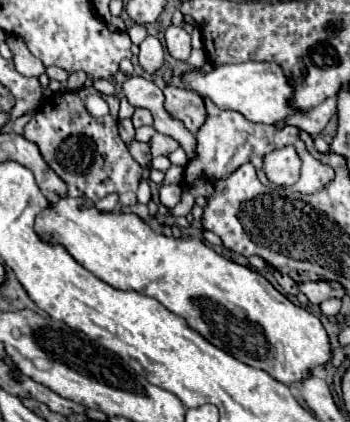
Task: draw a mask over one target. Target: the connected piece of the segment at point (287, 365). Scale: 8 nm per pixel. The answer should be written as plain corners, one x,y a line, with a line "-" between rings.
71,196
61,198
57,204
51,204
51,210
47,210
47,214
39,218
39,222
35,222
35,228
39,230
41,238
55,238
55,242
63,242
63,246
67,246
67,252
81,266
91,270
99,280
115,288
135,290
139,294
157,298
169,312
185,318
187,324
203,334
211,344
219,346
243,364
265,370
275,380
287,386
305,380
313,368
323,366
331,360
329,336
319,318
309,314
301,306
295,306
287,296
277,292
271,282
265,280
259,272
219,256
213,248
205,246
197,238
167,238
163,234
155,234
135,214
101,214
95,206
79,210
79,202
83,200

